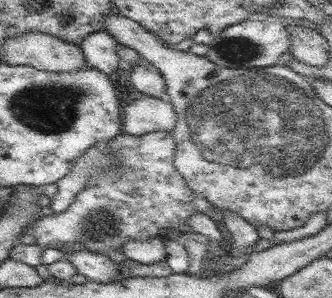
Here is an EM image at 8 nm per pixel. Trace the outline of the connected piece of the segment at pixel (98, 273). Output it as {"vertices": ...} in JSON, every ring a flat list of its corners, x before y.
{"vertices":[[78,250,68,254,67,257,76,267,77,274,83,274,88,281,112,282,120,272,118,264,108,255,90,252,90,250]]}

